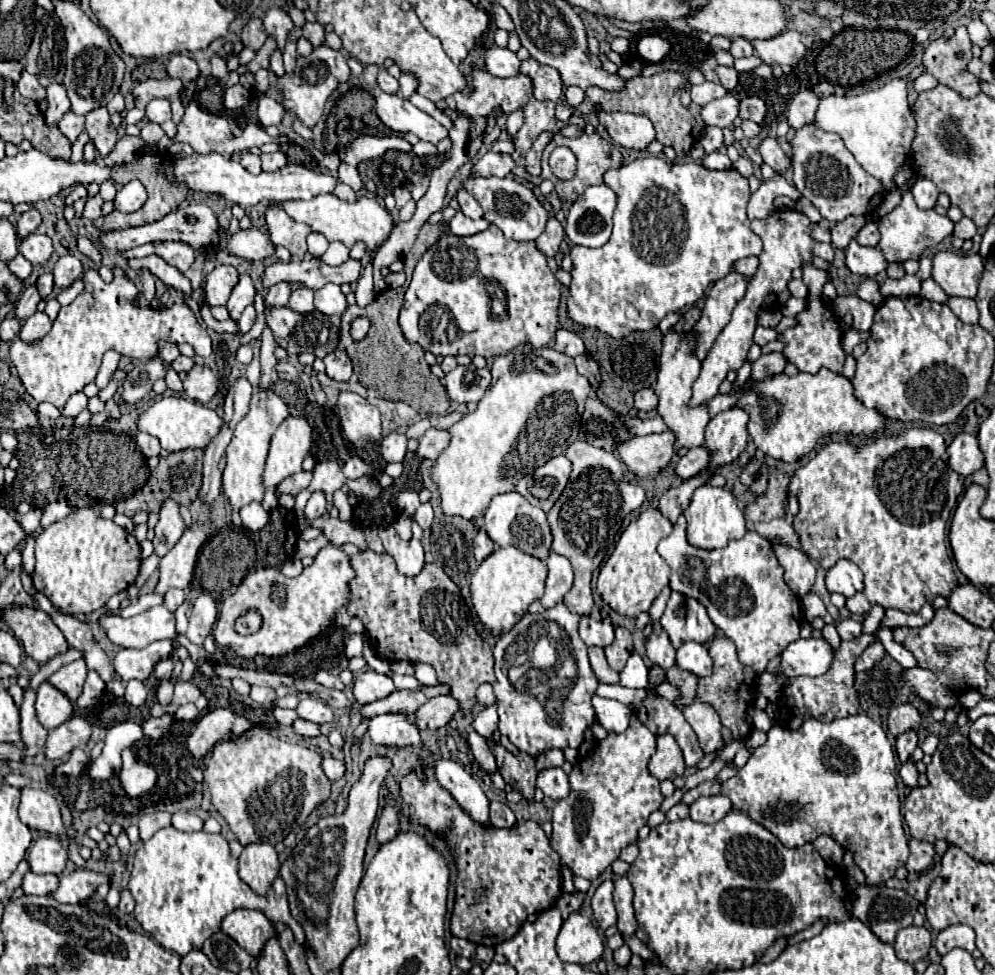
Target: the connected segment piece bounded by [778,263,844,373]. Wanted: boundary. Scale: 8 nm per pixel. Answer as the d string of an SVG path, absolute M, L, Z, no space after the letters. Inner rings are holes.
M806 263L802 269L804 269L804 285L808 287L808 305L800 313L800 317L796 317L796 325L778 335L778 341L786 345L782 355L786 357L788 363L796 365L798 371L804 373L816 373L820 367L828 367L836 373L842 373L842 365L844 365L842 325L838 317L830 317L832 315L830 301L822 297L822 287L830 279L830 275L828 271L820 271L812 267L812 263Z

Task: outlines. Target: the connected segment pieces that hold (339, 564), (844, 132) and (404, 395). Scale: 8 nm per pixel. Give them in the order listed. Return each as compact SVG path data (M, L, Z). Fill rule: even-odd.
M328 545L324 549L320 549L320 553L316 555L314 563L310 567L304 567L302 575L294 577L294 579L288 579L284 577L278 569L256 569L252 571L242 583L240 587L236 589L234 595L230 595L224 603L222 603L222 609L220 609L220 617L212 629L212 635L216 639L216 643L220 647L228 647L228 649L234 649L236 655L240 657L256 657L256 655L266 655L266 657L282 657L294 649L300 649L302 645L306 645L310 639L314 639L316 635L328 631L328 627L332 627L334 623L334 617L336 617L336 611L346 605L346 599L348 599L348 581L352 579L352 567L350 567L350 561L348 561L348 555L342 553L340 549L336 549L336 545ZM248 609L258 609L260 615L262 615L262 627L258 633L254 635L238 635L232 627L234 627L234 621Z
M919 65L908 78L892 79L888 85L866 91L860 95L830 95L820 99L820 105L816 109L814 125L822 131L834 131L838 133L850 153L856 157L856 161L876 179L882 181L886 191L894 189L894 175L896 169L906 161L910 143L914 139L916 123L912 119L912 111L908 107L907 81L915 80L925 73L925 67Z
M408 281L398 289L388 287L366 307L358 307L356 303L350 305L346 313L342 315L342 323L340 323L342 345L348 351L348 357L354 365L358 381L366 389L374 389L380 397L390 401L404 401L410 407L414 407L420 415L444 415L450 407L446 389L442 387L440 379L430 371L424 359L424 349L416 347L416 343L408 343L396 323L406 287L408 287ZM356 317L366 317L372 323L368 335L360 341L354 341L350 337L350 325Z

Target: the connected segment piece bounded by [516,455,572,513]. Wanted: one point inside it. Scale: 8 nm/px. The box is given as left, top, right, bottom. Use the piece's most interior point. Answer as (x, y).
(548, 482)

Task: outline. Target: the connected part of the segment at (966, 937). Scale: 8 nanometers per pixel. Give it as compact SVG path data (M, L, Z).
M950 925L948 929L940 931L936 937L936 949L940 955L946 955L950 949L966 949L968 953L972 953L976 949L974 945L974 931L966 925Z

